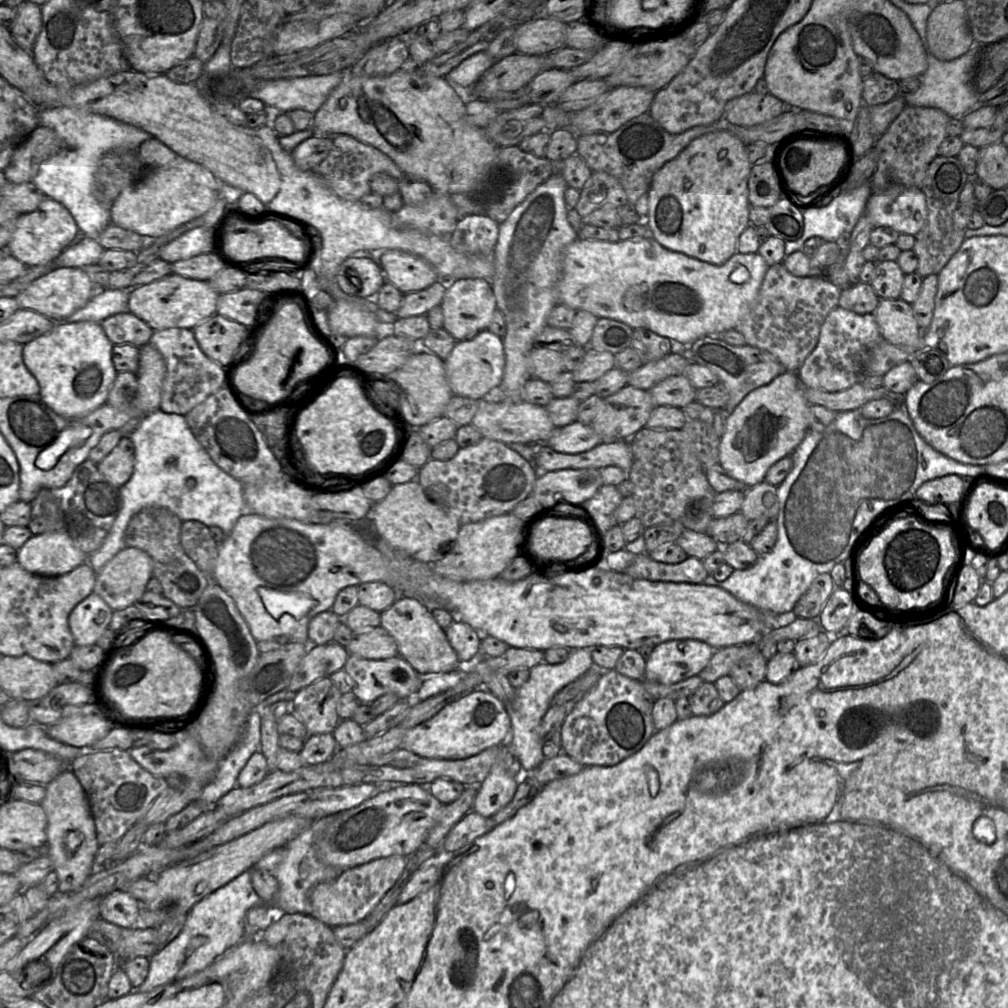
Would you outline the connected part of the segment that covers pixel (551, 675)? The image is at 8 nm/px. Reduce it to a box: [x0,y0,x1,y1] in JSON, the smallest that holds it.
[503,647,595,773]

